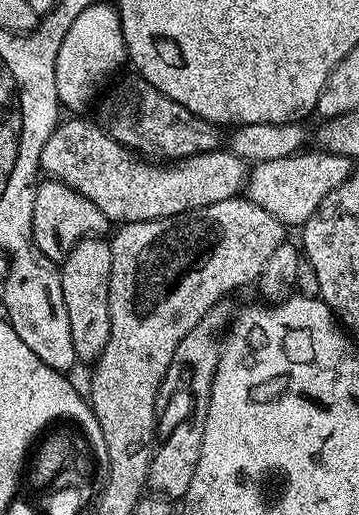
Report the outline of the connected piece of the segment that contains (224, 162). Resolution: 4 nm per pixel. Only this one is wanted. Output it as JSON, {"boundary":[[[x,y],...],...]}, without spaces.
{"boundary":[[[70,116],[70,119],[59,121],[58,125],[55,126],[52,136],[48,136],[48,140],[44,144],[42,149],[42,161],[40,163],[43,171],[48,170],[49,175],[55,176],[57,179],[66,182],[69,186],[73,187],[74,190],[79,190],[84,196],[88,196],[88,200],[92,200],[92,204],[96,204],[96,208],[100,208],[100,212],[104,212],[104,216],[111,223],[114,224],[125,224],[128,222],[151,222],[157,218],[171,218],[177,214],[185,214],[187,210],[198,210],[202,206],[211,206],[216,204],[220,200],[228,200],[229,198],[235,197],[239,193],[239,190],[243,187],[246,170],[242,159],[237,158],[235,154],[231,154],[225,149],[213,148],[206,151],[204,154],[193,154],[187,158],[180,158],[177,160],[167,161],[167,166],[157,166],[157,161],[151,160],[149,157],[143,156],[141,153],[135,152],[129,146],[121,146],[119,142],[113,138],[110,134],[107,134],[102,129],[101,125],[97,121],[85,122],[85,117],[82,116]]]}

